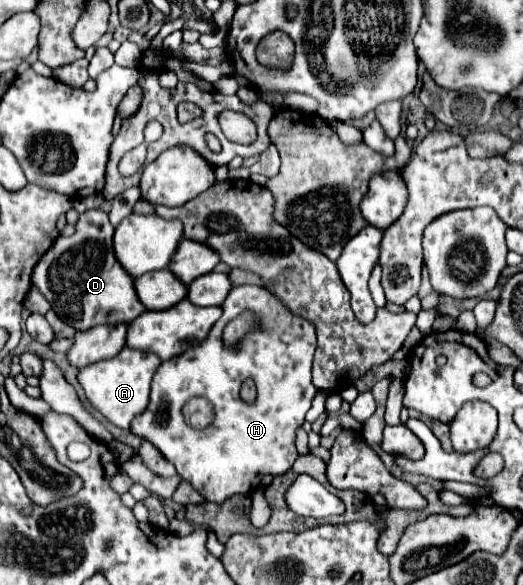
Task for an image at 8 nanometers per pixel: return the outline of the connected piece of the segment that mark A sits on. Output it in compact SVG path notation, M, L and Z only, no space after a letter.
M125 347L119 355L113 359L97 361L93 365L87 365L79 371L77 381L83 387L87 401L95 411L99 411L109 423L113 423L119 429L129 429L129 423L135 415L139 415L145 405L149 403L149 385L155 369L159 367L157 355L149 355L137 349Z

